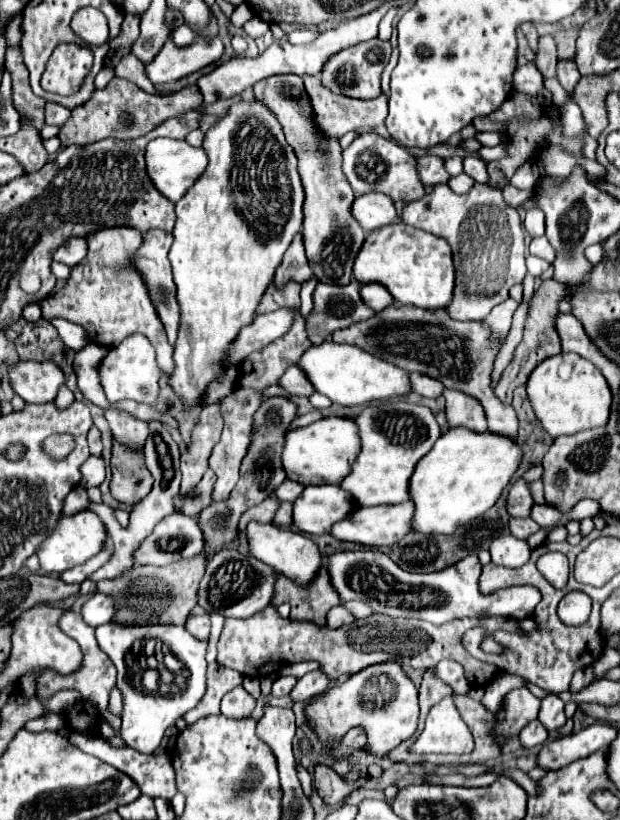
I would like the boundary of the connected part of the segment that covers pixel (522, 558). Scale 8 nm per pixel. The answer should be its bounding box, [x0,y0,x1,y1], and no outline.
[491,535,531,569]

